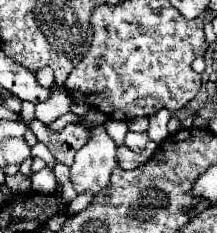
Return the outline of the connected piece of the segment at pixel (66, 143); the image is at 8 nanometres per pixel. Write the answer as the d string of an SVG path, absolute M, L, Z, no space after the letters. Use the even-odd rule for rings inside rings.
M32 120L30 122L30 130L34 132L34 136L44 142L48 146L48 150L52 152L52 156L70 166L74 162L74 154L88 142L90 134L86 128L80 128L76 124L68 124L62 132L52 132L48 130L40 120Z

